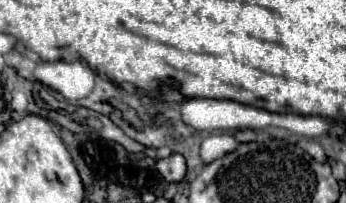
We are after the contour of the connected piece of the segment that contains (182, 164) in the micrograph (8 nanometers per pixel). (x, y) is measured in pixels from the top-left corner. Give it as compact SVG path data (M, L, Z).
M172 154L170 158L158 160L156 168L166 182L180 182L186 174L186 160L182 154Z

